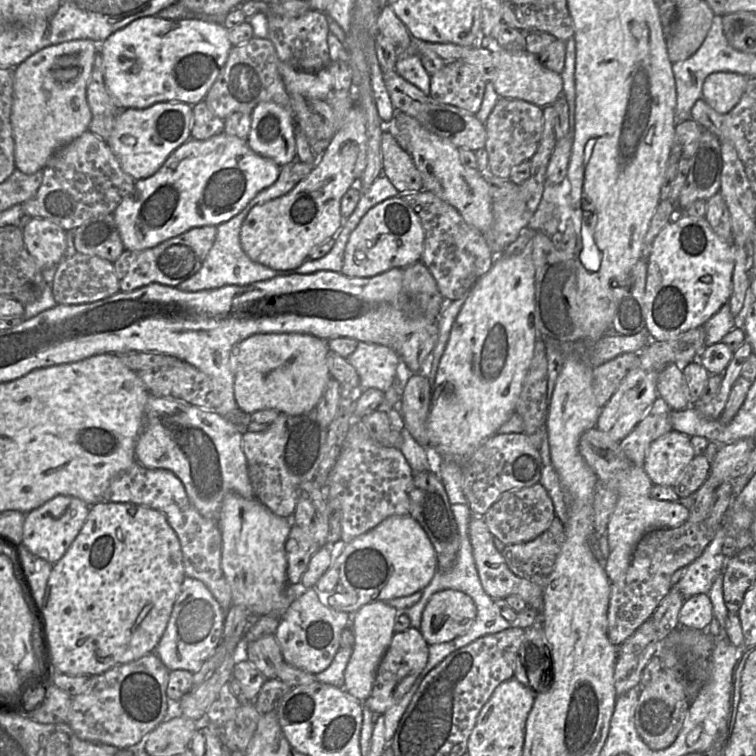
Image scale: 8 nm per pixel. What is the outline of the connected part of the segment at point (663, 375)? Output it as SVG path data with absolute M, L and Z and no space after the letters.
M673 363L658 375L657 391L659 397L663 398L672 410L684 410L691 406L683 367Z

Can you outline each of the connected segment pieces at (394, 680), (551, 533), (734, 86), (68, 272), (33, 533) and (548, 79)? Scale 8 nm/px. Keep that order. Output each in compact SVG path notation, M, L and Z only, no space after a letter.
M410 627L404 632L395 633L378 667L371 694L363 702L363 705L376 715L384 715L395 706L411 689L415 680L425 668L429 657L428 647L429 645L420 629Z
M556 516L550 527L537 538L525 543L507 545L502 554L515 575L545 589L565 538L565 527Z
M715 72L706 77L702 97L717 113L726 114L740 101L749 78L732 72Z
M76 253L70 258L63 258L57 265L55 275L50 284L52 295L58 304L84 304L108 298L120 291L119 282L113 263L97 256Z
M55 496L42 506L25 514L22 544L33 555L55 564L63 557L79 534L89 509L90 505L77 497Z
M497 47L493 51L497 77L493 81L494 88L500 98L512 98L527 101L539 107L553 105L556 99L562 95L563 80L561 74L545 68L539 56L528 51L510 52Z

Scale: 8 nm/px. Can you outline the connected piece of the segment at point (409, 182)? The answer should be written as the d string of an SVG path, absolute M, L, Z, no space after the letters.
M388 132L382 135L383 171L399 192L424 191L423 180L410 154Z

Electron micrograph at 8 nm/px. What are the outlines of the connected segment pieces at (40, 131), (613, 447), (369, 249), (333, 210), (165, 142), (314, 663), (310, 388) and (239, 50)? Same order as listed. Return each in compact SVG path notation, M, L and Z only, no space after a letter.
M84 39L47 46L14 68L11 126L14 139L14 163L17 170L31 175L44 168L51 156L88 131L92 112L87 102L87 86L99 44Z
M597 428L585 431L580 437L579 451L597 475L598 481L618 495L618 501L607 528L609 556L604 567L609 580L614 583L626 574L635 547L644 534L652 529L681 526L688 521L689 509L678 501L652 498L651 491L654 484L644 470L644 466L638 466L631 461L620 447L620 442L613 440L607 433Z
M395 196L392 198L388 198L383 202L375 205L372 207L361 219L355 230L350 235L350 238L346 244L345 251L344 251L344 258L343 258L343 266L342 266L342 274L347 277L372 277L378 274L384 273L389 271L393 268L401 268L404 269L405 267L412 265L421 260L423 250L424 250L424 240L425 240L425 233L423 226L421 224L421 220L418 214L414 211L414 209L401 197Z
M352 84L353 107L329 146L318 159L313 170L287 194L254 206L246 216L240 230L240 244L245 254L254 262L273 270L298 268L321 243L337 235L343 225L340 203L343 195L355 181L360 181L366 168L367 134L363 111L357 102Z
M159 102L144 109L121 109L106 143L121 169L137 181L155 174L167 158L191 138L191 124L192 106L182 102Z
M314 587L307 588L290 603L274 633L283 660L311 674L324 671L340 648L340 633L348 628L349 619L350 614L323 605Z
M304 333L253 334L234 348L234 397L240 410L247 414L274 409L288 415L302 415L315 409L331 378L327 365L325 340Z
M254 36L244 44L232 46L204 102L212 113L222 120L235 112L252 113L260 102L273 102L284 108L290 108L289 94L280 76L278 63L278 55L268 38Z

